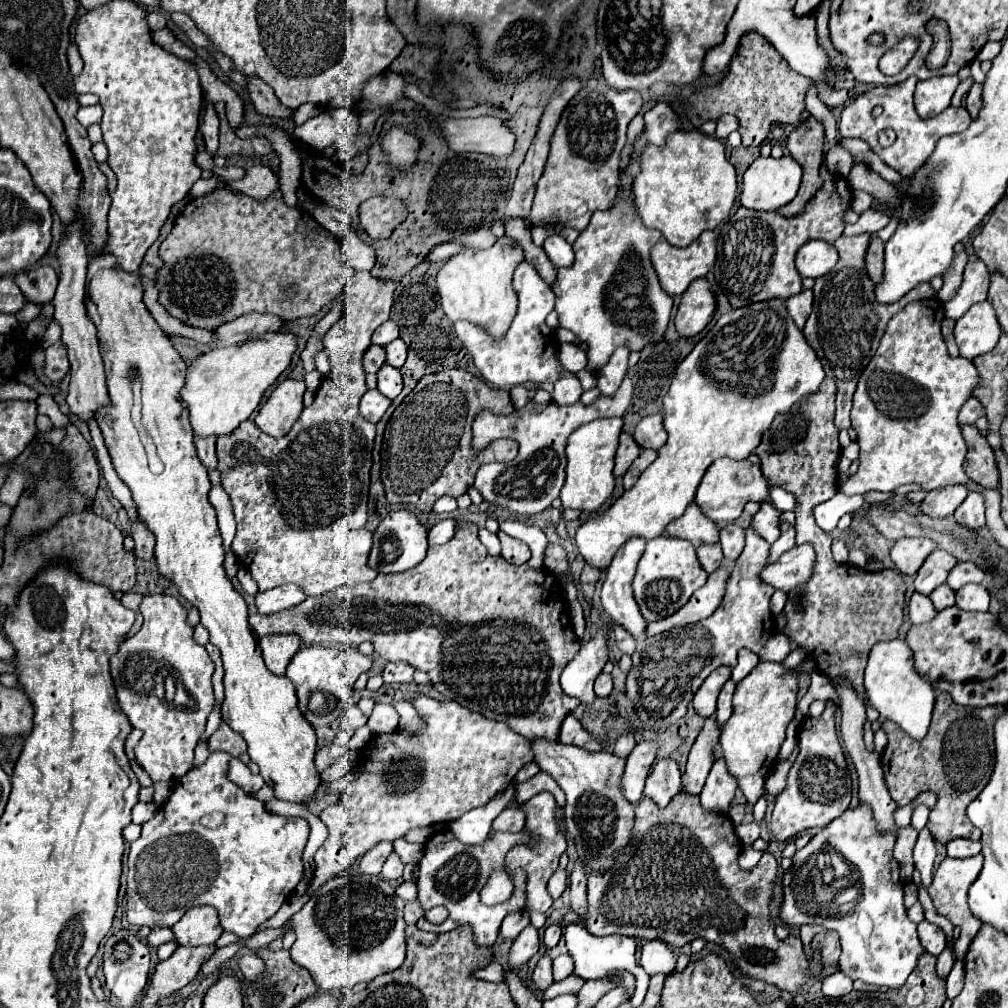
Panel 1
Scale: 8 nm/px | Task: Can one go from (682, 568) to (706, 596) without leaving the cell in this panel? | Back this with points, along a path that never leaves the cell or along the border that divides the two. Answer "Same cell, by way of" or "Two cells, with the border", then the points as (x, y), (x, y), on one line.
Two cells, with the border (648, 622), (661, 622), (663, 619), (673, 615), (673, 613), (676, 613), (681, 607), (684, 607), (693, 596), (693, 593), (705, 586), (708, 574)

